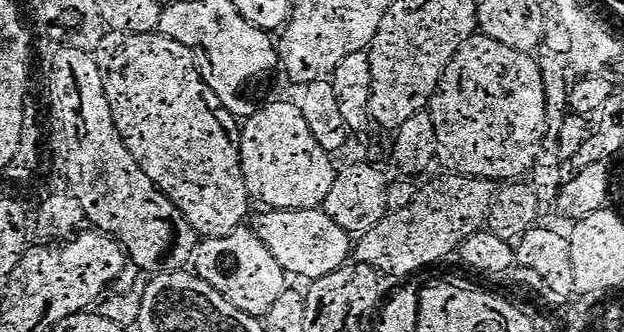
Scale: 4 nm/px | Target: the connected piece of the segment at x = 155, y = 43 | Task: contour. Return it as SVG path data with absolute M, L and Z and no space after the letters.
M148 32L106 39L103 52L106 56L102 55L99 60L103 90L107 94L115 126L127 150L131 150L131 158L139 162L143 174L159 186L185 184L175 195L175 203L183 218L191 222L198 237L229 236L242 227L250 215L251 197L241 169L239 120L226 110L223 102L219 102L215 90L207 86L192 50L170 36Z

